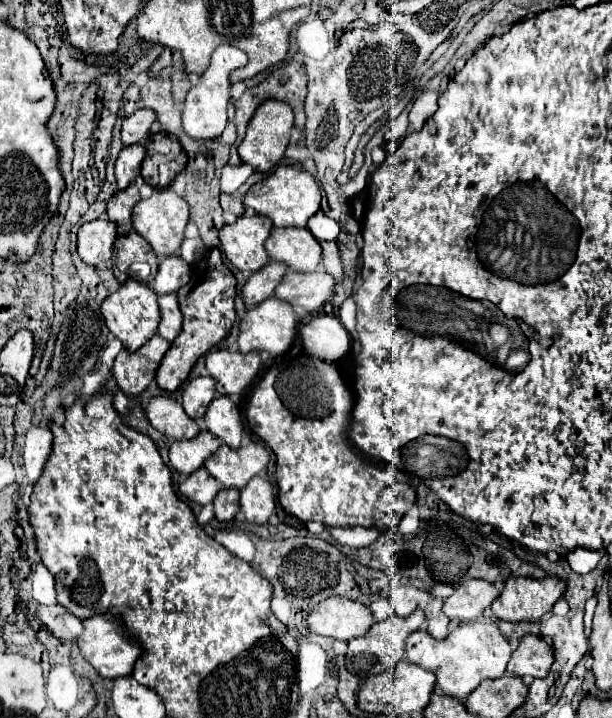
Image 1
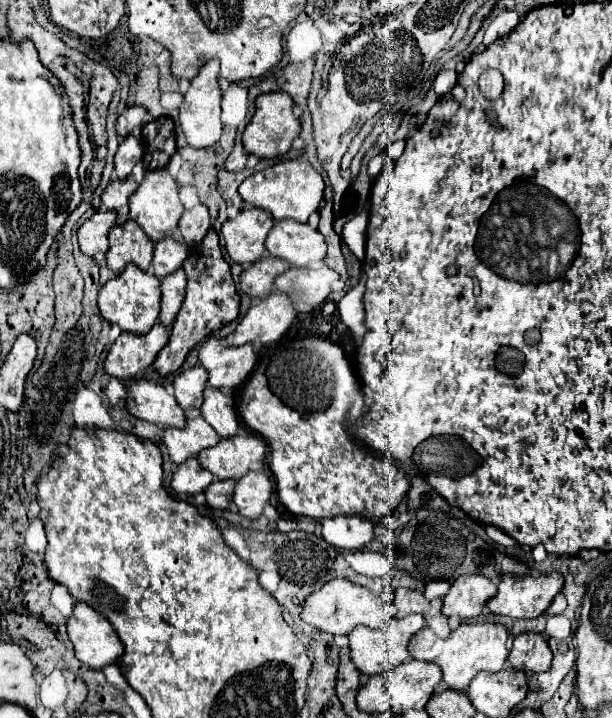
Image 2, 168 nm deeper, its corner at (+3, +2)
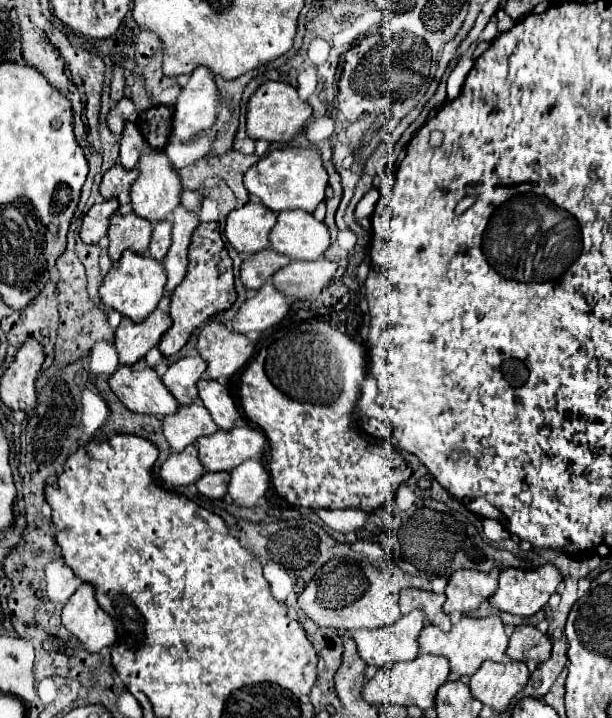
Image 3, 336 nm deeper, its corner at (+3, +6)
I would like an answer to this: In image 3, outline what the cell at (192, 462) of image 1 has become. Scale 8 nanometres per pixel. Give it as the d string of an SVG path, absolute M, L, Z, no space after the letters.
M204 404L180 406L176 414L164 416L162 428L172 452L180 452L194 444L200 436L210 436L218 430Z

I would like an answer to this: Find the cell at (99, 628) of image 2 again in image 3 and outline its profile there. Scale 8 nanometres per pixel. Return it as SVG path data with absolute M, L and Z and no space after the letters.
M82 584L66 602L62 610L62 624L90 654L96 654L116 642L114 620L98 606L90 584Z

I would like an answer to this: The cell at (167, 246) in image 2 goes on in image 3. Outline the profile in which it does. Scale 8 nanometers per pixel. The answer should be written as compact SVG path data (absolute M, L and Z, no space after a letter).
M170 220L158 222L154 226L154 230L152 230L152 242L150 242L148 254L158 262L164 260L164 256L166 256L166 252L170 248L170 242L172 242L170 240L170 232L172 232L172 222Z

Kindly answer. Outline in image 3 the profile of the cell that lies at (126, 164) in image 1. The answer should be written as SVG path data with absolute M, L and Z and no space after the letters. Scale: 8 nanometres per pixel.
M128 122L124 126L124 132L122 132L122 140L120 140L120 164L126 168L126 170L132 170L136 164L138 164L138 158L144 150L144 136L140 134L140 130L136 128L136 124Z

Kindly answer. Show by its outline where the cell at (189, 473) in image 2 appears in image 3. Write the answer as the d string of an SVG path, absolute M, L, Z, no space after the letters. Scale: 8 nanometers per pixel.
M188 446L178 454L172 454L160 468L160 476L170 486L188 486L194 484L202 474L204 466L200 464L196 446Z

